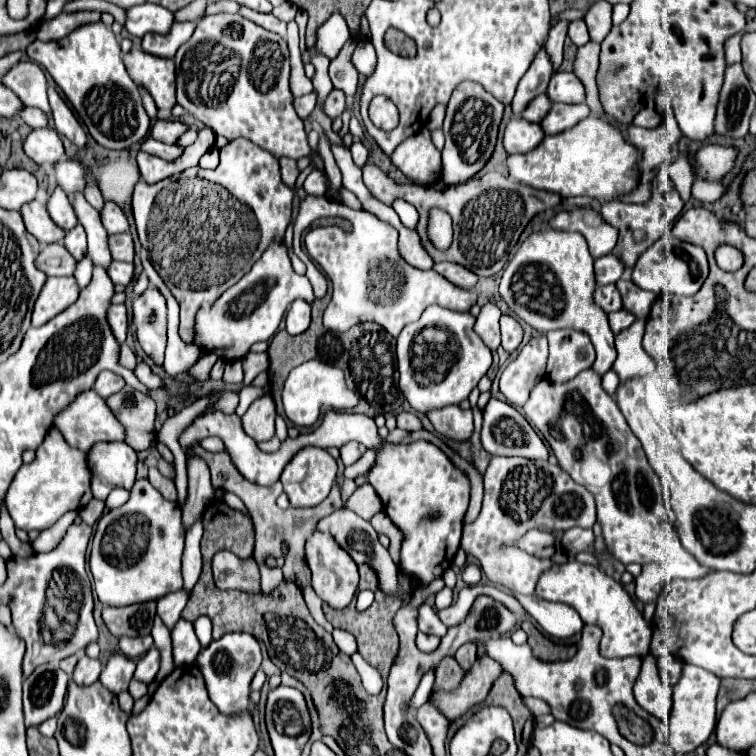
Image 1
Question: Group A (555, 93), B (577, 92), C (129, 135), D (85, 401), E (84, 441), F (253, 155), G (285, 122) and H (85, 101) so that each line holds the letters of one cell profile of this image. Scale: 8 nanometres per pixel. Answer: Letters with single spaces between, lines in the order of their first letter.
A B
C H
D E
F
G

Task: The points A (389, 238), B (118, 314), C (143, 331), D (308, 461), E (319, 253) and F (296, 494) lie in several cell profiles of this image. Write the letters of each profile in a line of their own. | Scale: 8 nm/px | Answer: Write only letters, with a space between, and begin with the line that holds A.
A E
B
C
D F

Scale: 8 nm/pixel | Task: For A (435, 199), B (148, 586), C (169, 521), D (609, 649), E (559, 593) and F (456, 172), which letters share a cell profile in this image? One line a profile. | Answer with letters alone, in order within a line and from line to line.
A
B C
D E
F

